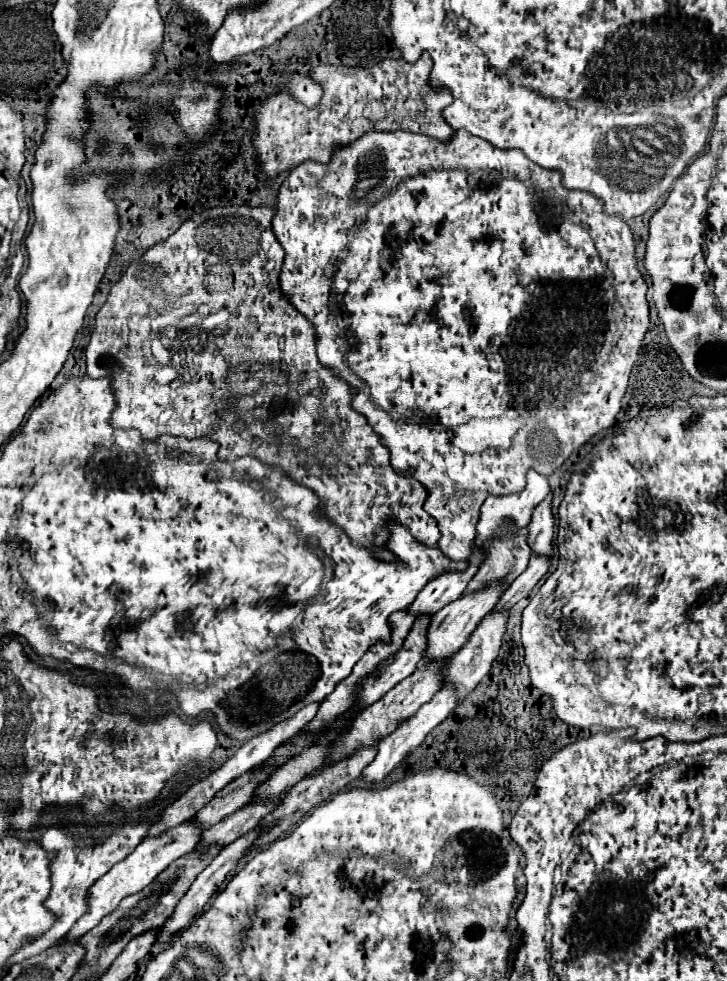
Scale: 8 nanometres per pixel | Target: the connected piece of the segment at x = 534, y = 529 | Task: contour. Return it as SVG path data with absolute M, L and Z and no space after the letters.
M552 494L546 496L538 506L536 512L532 514L532 524L528 526L528 546L534 556L546 556L548 560L552 558L552 528L554 528L554 518L550 510Z

